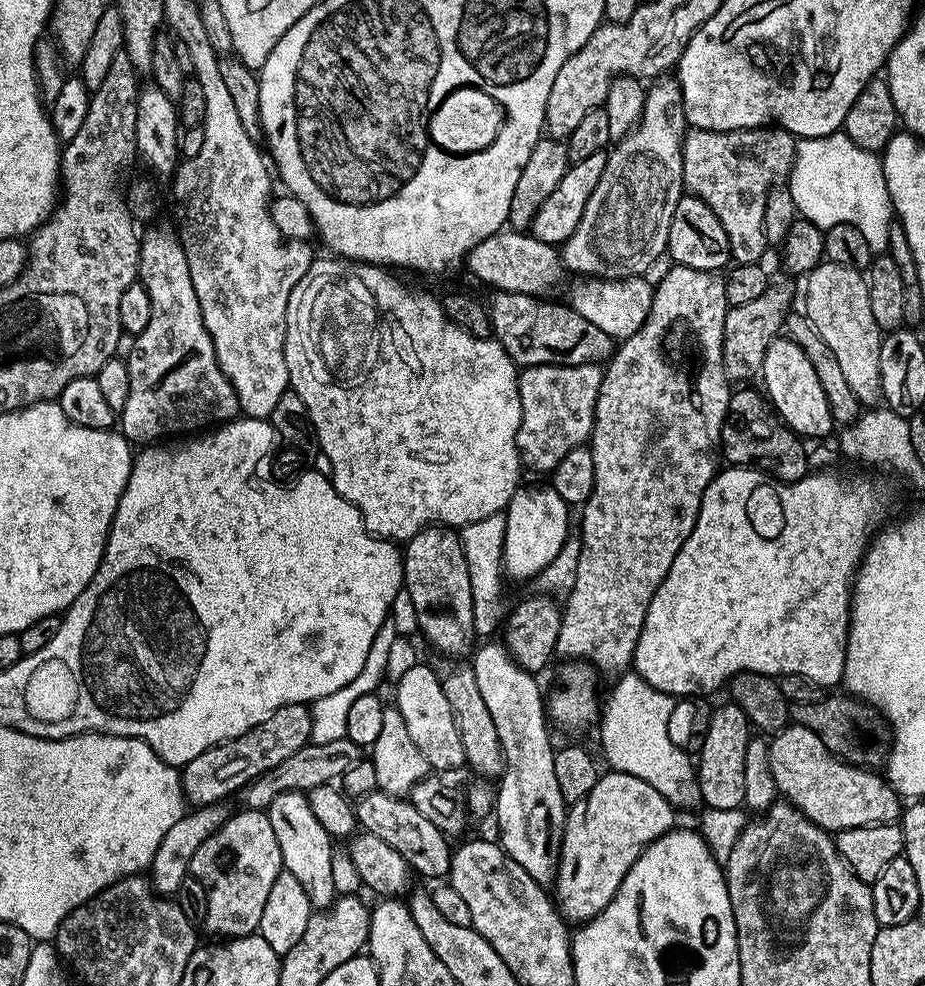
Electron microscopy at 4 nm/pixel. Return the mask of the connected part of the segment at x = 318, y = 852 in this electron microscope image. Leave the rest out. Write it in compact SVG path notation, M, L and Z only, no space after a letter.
M302 792L278 794L274 802L266 810L270 818L270 826L274 826L274 838L278 838L278 850L282 854L283 871L294 874L302 890L306 890L306 898L310 898L313 909L327 910L331 908L337 894L334 882L330 879L330 858L334 851L332 837L315 818L308 805L308 797Z

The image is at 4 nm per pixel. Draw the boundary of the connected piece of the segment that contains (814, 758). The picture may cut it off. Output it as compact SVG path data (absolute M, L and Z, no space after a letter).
M792 722L787 728L775 733L768 745L770 750L770 766L774 770L776 791L787 803L793 804L806 818L814 821L819 828L827 828L835 834L847 828L857 828L867 824L883 824L892 822L901 815L902 800L896 795L891 784L879 771L858 768L855 764L847 764L839 756L834 755L814 734L814 730L804 728L801 724Z

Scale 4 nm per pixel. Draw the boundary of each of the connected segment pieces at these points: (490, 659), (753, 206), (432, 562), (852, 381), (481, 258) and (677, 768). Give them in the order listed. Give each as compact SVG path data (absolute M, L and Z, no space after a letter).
M492 642L481 643L475 649L470 663L474 682L478 682L490 718L494 718L504 750L504 770L498 778L500 788L498 784L494 792L494 821L500 827L498 843L530 878L548 886L555 881L556 867L560 864L566 805L554 774L556 749L550 746L552 732L546 696L543 691L540 693L540 684L536 681L539 679L522 670L503 643L488 643Z
M765 126L762 128L743 128L729 132L715 132L692 128L684 138L684 183L691 195L700 196L714 214L718 214L718 222L722 222L722 230L726 230L730 256L738 264L759 264L765 258L764 219L766 218L766 198L769 190L777 182L783 181L792 171L792 163L796 157L797 137L784 128Z
M429 526L420 529L414 538L403 545L404 587L414 601L414 614L418 614L417 629L448 658L464 658L473 651L478 637L474 626L474 594L470 590L470 570L466 566L466 554L459 535L448 526Z
M821 262L815 270L808 273L803 284L803 315L816 327L822 342L826 342L830 350L834 350L834 358L838 358L838 367L841 368L842 375L854 390L854 394L860 399L861 405L879 405L882 397L878 358L882 333L874 322L874 313L870 311L867 279L850 266Z
M501 230L490 234L490 238L482 238L478 246L468 251L466 265L484 284L489 284L489 289L502 292L521 292L527 296L548 294L552 287L560 280L560 268L562 270L562 256L553 245L534 238L524 230Z
M635 670L625 671L617 680L620 681L613 686L608 701L603 701L602 715L598 720L600 744L608 759L607 767L613 772L642 778L642 782L654 786L658 794L667 798L673 809L701 807L697 765L685 749L670 742L670 713L676 700L650 686L650 682L646 682Z

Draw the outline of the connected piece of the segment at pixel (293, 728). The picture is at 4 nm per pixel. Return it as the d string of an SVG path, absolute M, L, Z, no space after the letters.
M287 704L282 706L266 722L254 726L246 734L242 734L233 740L225 740L222 744L216 744L208 748L198 758L183 765L180 781L184 787L184 798L189 805L197 808L204 808L208 804L219 804L227 801L231 792L239 793L241 789L252 783L257 776L268 772L278 762L286 762L290 754L302 750L302 746L312 739L312 709L308 704Z

